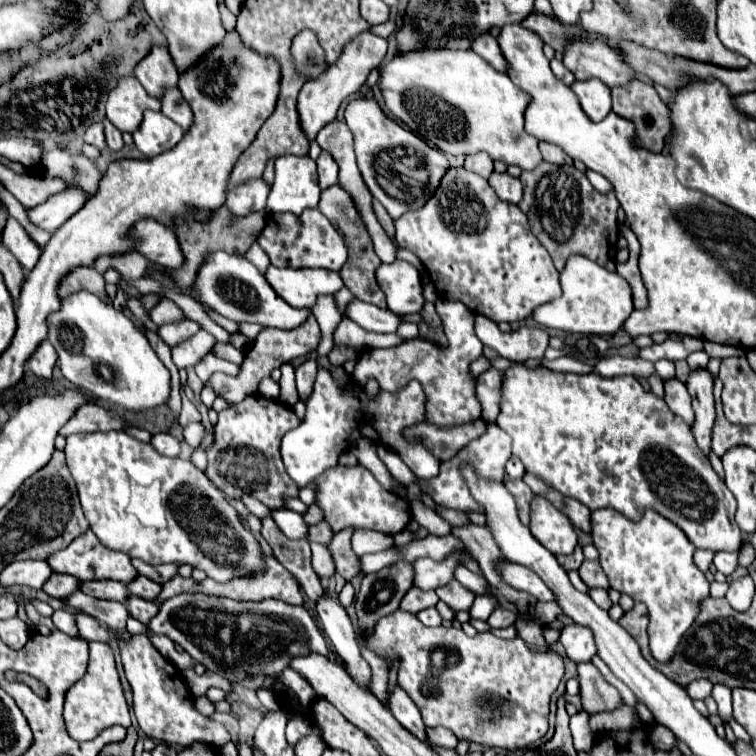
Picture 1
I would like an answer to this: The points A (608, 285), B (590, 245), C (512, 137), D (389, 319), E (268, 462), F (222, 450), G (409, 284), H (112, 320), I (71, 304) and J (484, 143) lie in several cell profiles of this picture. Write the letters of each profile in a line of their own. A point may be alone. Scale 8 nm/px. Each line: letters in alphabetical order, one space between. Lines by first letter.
A
B
C J
D
E F
G
H I

